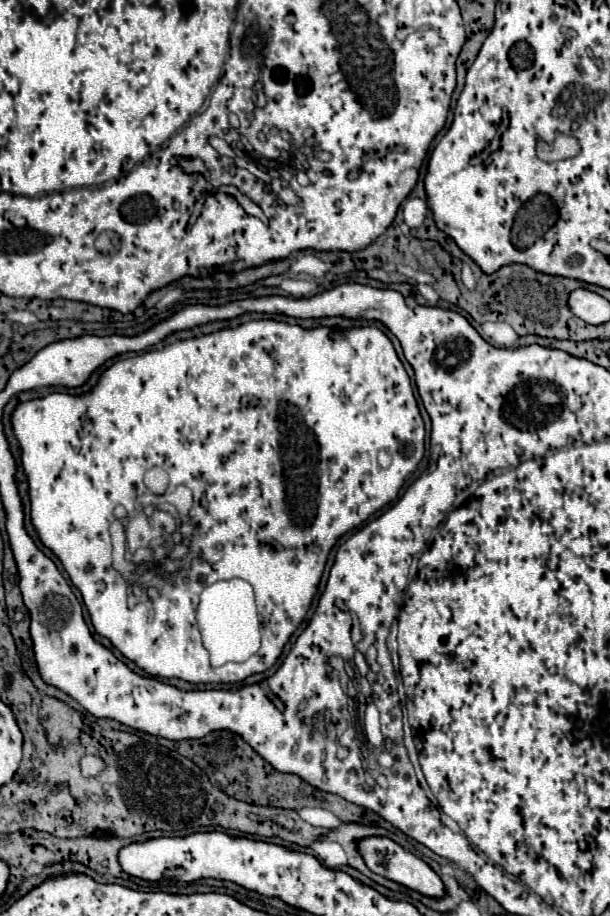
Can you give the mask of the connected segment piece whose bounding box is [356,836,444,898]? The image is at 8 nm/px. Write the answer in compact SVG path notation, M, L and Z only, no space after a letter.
M366 836L366 838L360 838L356 842L356 846L358 846L358 852L364 858L366 866L372 872L376 872L376 874L380 874L384 878L390 878L390 880L394 880L394 882L398 882L398 884L402 884L406 888L412 888L412 890L416 890L416 892L420 892L424 896L434 896L434 898L444 896L444 884L438 878L438 874L424 860L414 856L412 852L406 852L394 840L382 838L382 836Z

